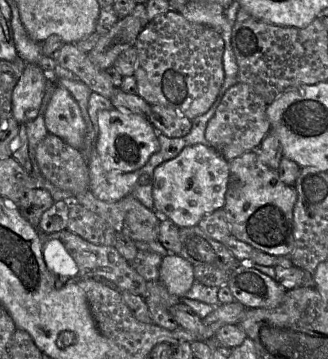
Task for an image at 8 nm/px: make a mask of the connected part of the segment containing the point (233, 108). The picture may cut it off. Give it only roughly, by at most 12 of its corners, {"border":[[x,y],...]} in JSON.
{"border":[[246,83],[224,93],[205,138],[228,162],[270,132],[267,104]]}

